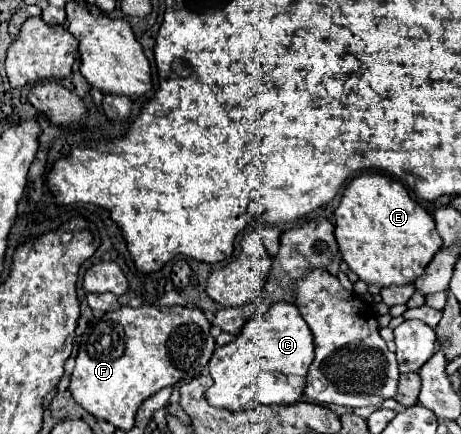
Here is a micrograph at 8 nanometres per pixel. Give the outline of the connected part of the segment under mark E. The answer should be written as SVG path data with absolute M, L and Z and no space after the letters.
M361 173L345 187L341 203L335 209L335 239L349 269L355 271L361 281L377 283L379 287L415 283L443 245L439 233L435 231L433 217L409 197L407 189L397 179L383 173Z

